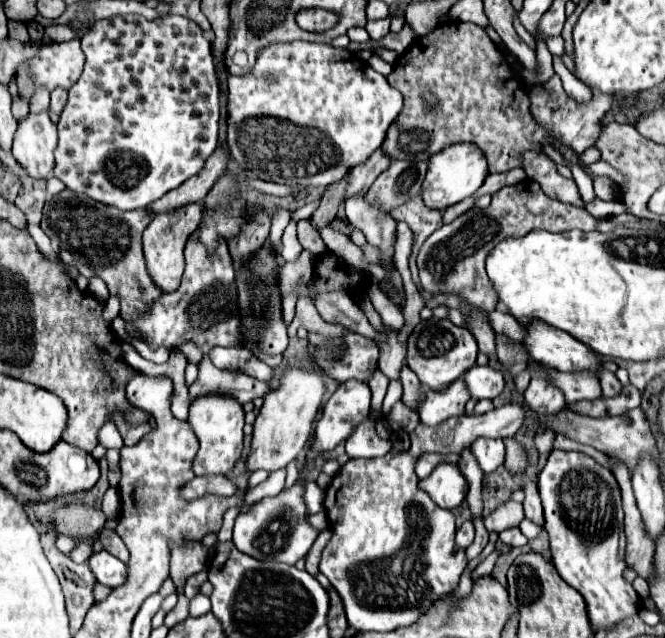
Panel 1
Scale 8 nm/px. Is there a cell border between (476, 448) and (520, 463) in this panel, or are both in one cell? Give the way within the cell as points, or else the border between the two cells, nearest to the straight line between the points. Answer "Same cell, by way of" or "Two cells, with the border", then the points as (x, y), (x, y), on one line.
Two cells, with the border (504, 440), (504, 444), (506, 447), (504, 466)

